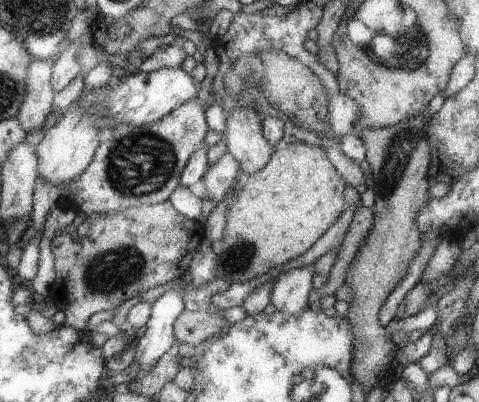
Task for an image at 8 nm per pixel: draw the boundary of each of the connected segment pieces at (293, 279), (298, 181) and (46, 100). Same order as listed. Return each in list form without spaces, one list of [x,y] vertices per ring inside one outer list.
[[[315,262],[303,268],[293,268],[277,277],[271,292],[272,304],[281,312],[299,314],[309,308],[309,296],[313,292]]]
[[[302,141],[287,146],[280,145],[269,164],[259,174],[246,177],[237,200],[230,203],[223,231],[222,252],[218,255],[217,278],[229,280],[230,285],[249,282],[269,274],[271,268],[305,254],[342,218],[346,210],[345,188],[347,183],[331,164],[323,146]]]
[[[41,60],[31,64],[31,72],[27,76],[27,96],[17,116],[27,134],[42,132],[45,120],[51,114],[56,93],[53,90],[52,66],[52,63]]]

